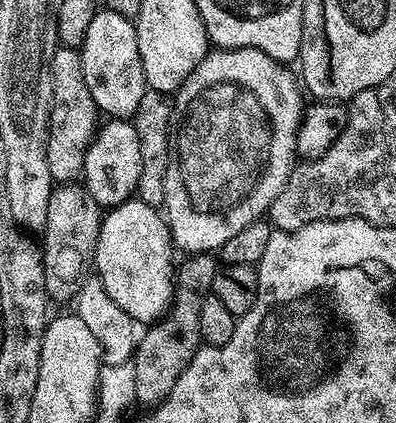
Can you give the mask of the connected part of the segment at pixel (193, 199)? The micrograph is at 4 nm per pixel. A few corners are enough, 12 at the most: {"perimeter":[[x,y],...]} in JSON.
{"perimeter":[[259,48],[207,51],[172,100],[175,249],[267,215],[304,103]]}

